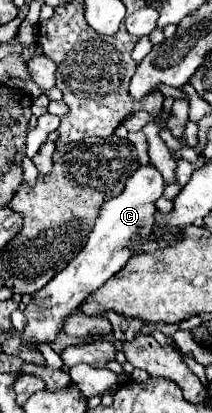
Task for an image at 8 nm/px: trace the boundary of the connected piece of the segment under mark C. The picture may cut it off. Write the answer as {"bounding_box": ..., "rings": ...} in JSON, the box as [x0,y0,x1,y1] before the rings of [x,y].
{"bounding_box":[22,165,164,347],"rings":[[[140,165],[126,181],[126,189],[116,197],[102,205],[94,227],[90,231],[88,243],[84,249],[66,265],[64,271],[60,271],[44,289],[40,289],[32,301],[26,305],[24,315],[28,317],[26,331],[22,333],[22,341],[30,347],[36,347],[36,343],[50,343],[56,339],[56,335],[62,331],[60,325],[64,323],[64,317],[74,313],[78,305],[92,295],[96,289],[100,289],[112,275],[116,275],[130,257],[134,257],[134,239],[140,237],[140,241],[148,241],[152,233],[152,219],[156,213],[156,201],[164,195],[164,179],[160,171],[154,165]]]}

